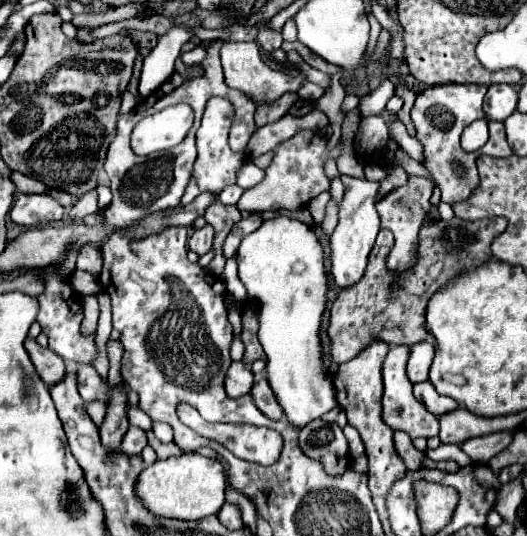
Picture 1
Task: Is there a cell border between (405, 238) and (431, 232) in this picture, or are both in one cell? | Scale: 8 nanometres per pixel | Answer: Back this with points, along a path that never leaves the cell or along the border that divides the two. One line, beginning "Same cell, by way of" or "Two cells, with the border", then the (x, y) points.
Two cells, with the border (381, 228), (391, 230), (395, 239), (395, 246), (389, 252), (385, 266), (399, 274), (412, 272), (417, 263), (420, 229), (429, 219)

